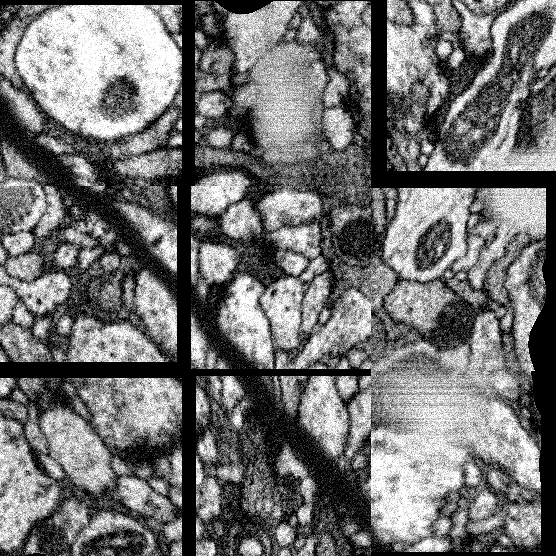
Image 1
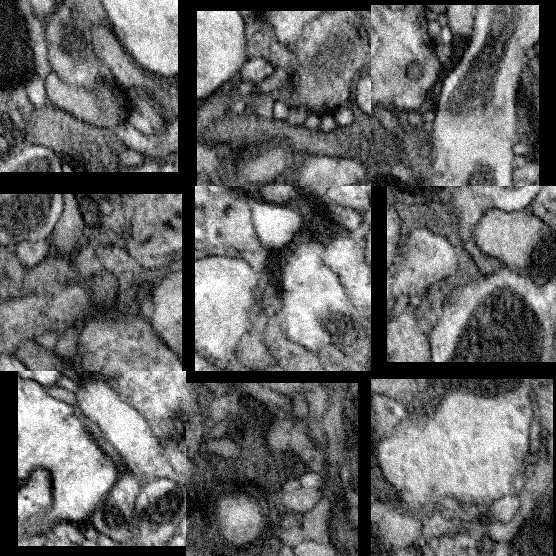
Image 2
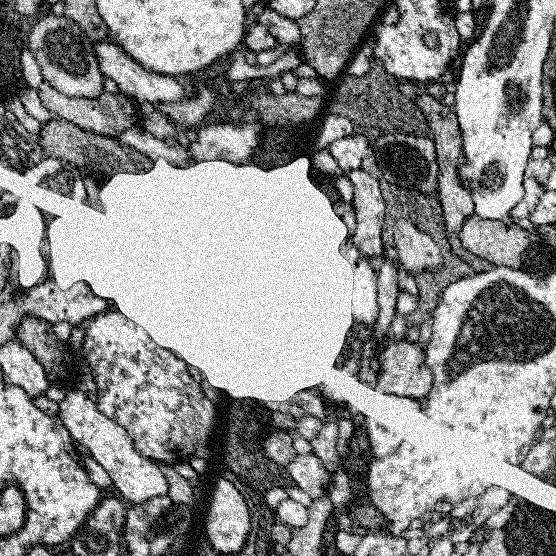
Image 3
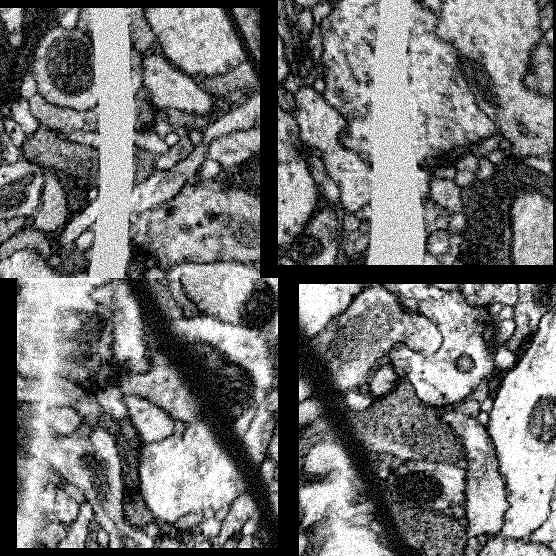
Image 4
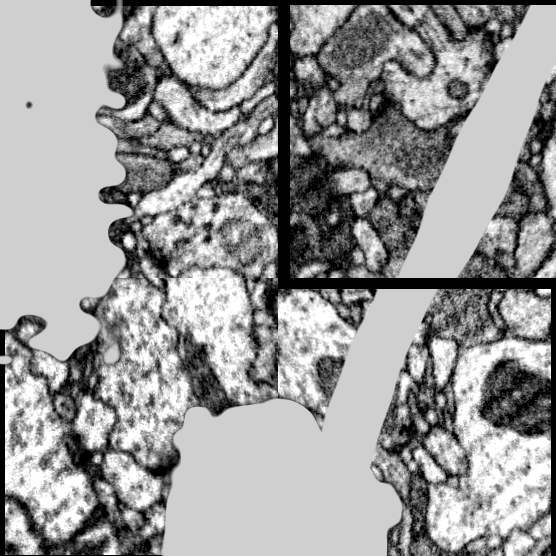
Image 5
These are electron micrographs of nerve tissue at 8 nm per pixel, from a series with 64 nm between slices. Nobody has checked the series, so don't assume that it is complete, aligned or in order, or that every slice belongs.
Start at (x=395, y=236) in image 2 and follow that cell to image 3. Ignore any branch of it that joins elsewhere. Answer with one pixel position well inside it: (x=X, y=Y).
(x=370, y=206)

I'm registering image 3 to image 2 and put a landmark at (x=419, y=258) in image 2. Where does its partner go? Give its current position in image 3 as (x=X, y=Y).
(x=404, y=253)

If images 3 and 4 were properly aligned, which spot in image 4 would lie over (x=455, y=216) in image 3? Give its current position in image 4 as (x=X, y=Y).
(x=474, y=534)

